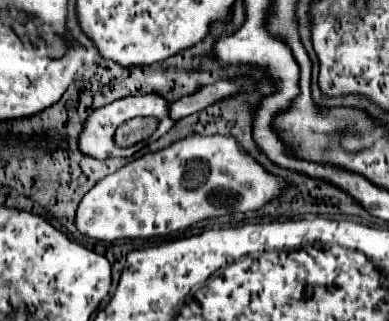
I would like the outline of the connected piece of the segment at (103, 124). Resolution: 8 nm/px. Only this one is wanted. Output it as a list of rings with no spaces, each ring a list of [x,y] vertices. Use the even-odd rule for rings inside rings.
[[[149,93],[149,95],[141,95],[141,97],[125,97],[125,99],[119,99],[119,101],[113,101],[111,105],[105,105],[101,109],[95,109],[89,117],[87,117],[87,125],[83,129],[83,133],[79,135],[79,149],[91,157],[97,157],[97,159],[105,159],[105,157],[131,157],[133,153],[137,153],[141,147],[145,147],[147,143],[151,143],[153,139],[159,139],[161,135],[165,135],[173,125],[175,121],[171,121],[171,117],[167,117],[167,109],[169,109],[169,101],[165,97],[159,97],[159,93]],[[133,117],[155,117],[159,119],[159,129],[147,139],[147,141],[141,141],[133,147],[117,147],[113,137],[115,137],[115,131],[121,123],[133,119]]]

